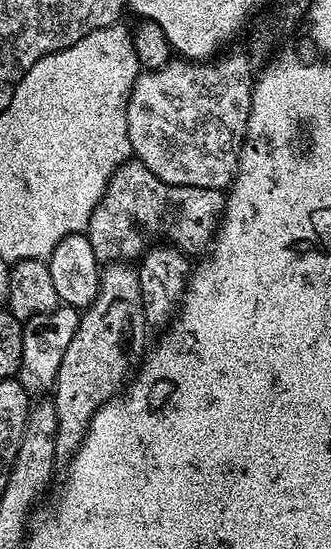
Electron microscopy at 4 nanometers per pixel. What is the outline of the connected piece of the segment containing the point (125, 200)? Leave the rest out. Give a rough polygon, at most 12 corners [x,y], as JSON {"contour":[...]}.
{"contour":[[136,158],[112,174],[85,235],[100,262],[159,238],[209,249],[219,189],[176,186]]}

